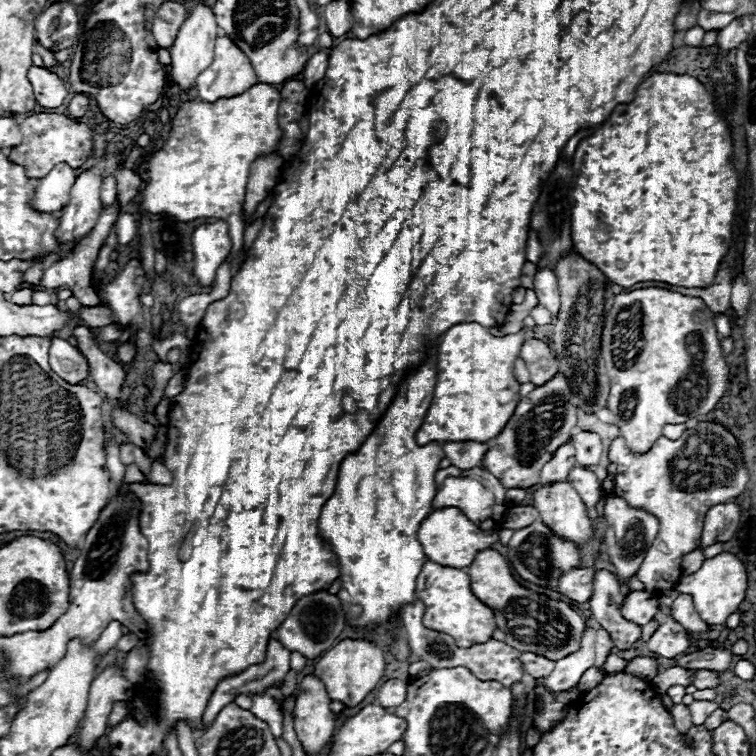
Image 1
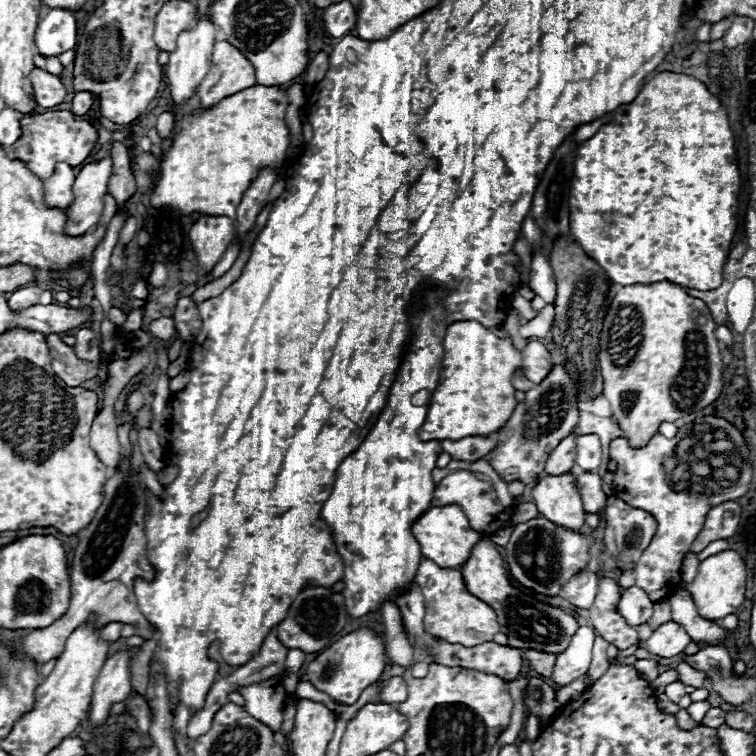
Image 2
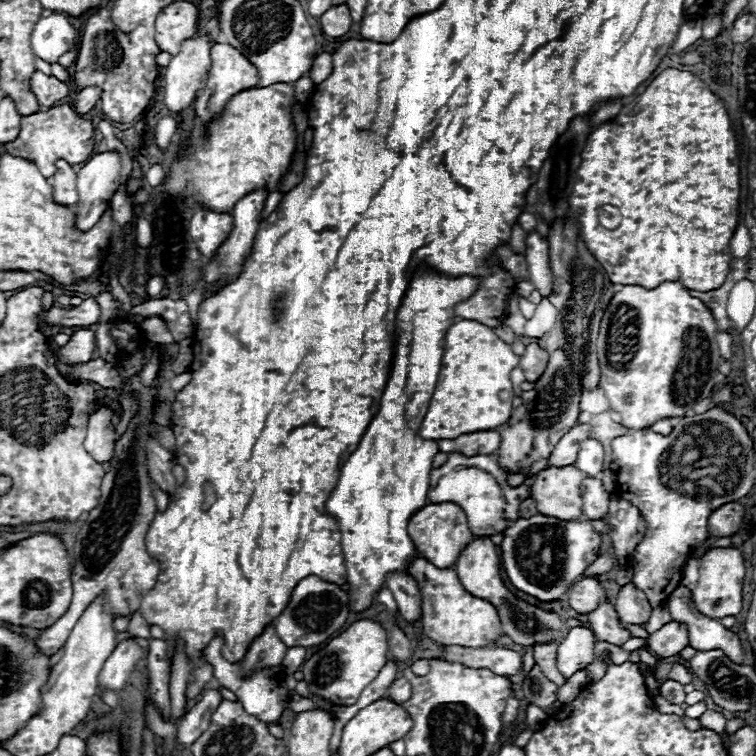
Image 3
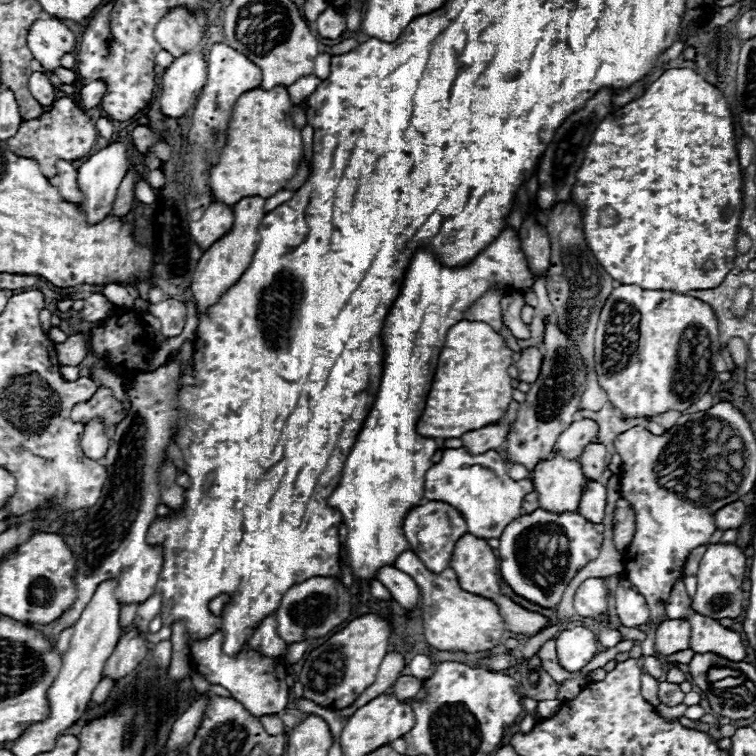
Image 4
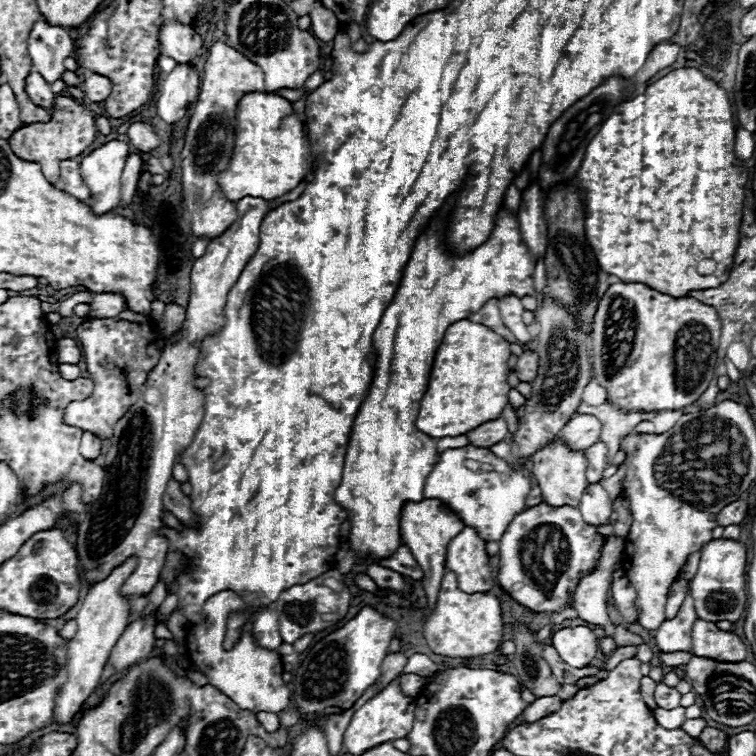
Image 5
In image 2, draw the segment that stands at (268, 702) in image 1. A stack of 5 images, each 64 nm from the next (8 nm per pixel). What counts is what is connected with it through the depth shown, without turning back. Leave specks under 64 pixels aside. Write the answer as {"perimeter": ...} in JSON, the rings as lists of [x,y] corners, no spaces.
{"perimeter":[[[272,678],[256,686],[240,688],[240,694],[246,700],[246,712],[250,712],[250,716],[264,722],[272,732],[280,730],[282,704],[288,696],[282,686],[282,678]]]}

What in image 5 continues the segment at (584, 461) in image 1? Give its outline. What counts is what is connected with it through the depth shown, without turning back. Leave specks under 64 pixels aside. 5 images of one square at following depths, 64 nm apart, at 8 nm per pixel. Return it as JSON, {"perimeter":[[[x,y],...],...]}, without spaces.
{"perimeter":[[[596,442],[596,444],[592,444],[590,448],[584,450],[584,456],[586,456],[586,460],[588,460],[586,478],[588,478],[590,484],[602,480],[602,472],[604,472],[604,468],[606,468],[606,464],[608,464],[606,454],[608,454],[608,448],[606,448],[604,442]]]}

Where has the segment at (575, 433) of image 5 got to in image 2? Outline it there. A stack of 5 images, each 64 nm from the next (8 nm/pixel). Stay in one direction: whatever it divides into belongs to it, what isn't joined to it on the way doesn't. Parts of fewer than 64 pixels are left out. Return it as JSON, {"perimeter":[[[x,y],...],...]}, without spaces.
{"perimeter":[[[570,434],[554,448],[554,452],[550,454],[550,458],[546,462],[544,476],[546,474],[558,476],[558,474],[566,474],[572,470],[572,466],[576,464],[576,438],[578,438],[578,434]]]}

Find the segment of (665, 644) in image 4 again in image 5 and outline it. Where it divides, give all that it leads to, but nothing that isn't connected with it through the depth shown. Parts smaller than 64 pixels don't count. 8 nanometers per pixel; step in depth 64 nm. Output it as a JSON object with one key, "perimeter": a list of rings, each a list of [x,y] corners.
{"perimeter":[[[686,596],[680,612],[672,620],[664,620],[660,628],[654,632],[656,646],[660,652],[690,652],[692,650],[692,624],[696,620],[694,604],[690,596]]]}

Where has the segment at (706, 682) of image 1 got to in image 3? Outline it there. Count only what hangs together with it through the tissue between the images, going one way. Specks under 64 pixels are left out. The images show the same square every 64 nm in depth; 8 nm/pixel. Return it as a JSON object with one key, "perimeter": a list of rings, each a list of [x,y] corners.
{"perimeter":[[[674,664],[672,670],[670,670],[670,674],[668,674],[668,678],[670,680],[678,680],[680,684],[692,684],[692,680],[694,680],[694,676],[682,664]]]}

